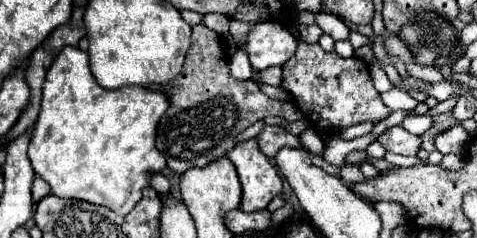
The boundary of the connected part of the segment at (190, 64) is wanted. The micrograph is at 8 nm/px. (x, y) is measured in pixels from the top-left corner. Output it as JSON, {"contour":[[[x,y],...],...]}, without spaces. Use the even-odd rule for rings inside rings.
{"contour":[[[204,24],[192,26],[192,46],[186,54],[184,68],[170,82],[170,86],[164,84],[146,88],[160,90],[170,100],[170,106],[156,128],[156,148],[166,158],[166,166],[178,174],[226,156],[226,152],[234,148],[236,136],[266,116],[280,116],[288,122],[304,118],[304,114],[292,102],[268,98],[252,80],[234,80],[228,70],[228,54],[222,36]]]}

